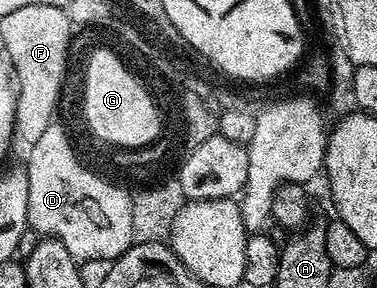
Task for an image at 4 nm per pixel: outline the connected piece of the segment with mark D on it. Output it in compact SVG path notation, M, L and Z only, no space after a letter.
M51 124L46 128L46 132L39 137L38 142L34 144L32 153L26 161L26 169L28 172L28 183L30 184L30 200L28 201L28 224L33 231L37 230L37 235L51 236L57 238L62 244L66 244L66 248L70 252L70 256L76 259L81 264L87 264L87 262L100 262L104 261L104 264L111 263L113 260L122 257L129 248L134 244L132 238L131 227L129 225L129 205L128 198L125 197L120 190L112 189L112 186L101 185L96 178L93 178L91 174L85 173L85 170L81 170L80 166L76 165L76 161L73 161L72 154L68 151L68 144L65 142L64 137L69 134L69 131L65 127L60 127L58 124Z

